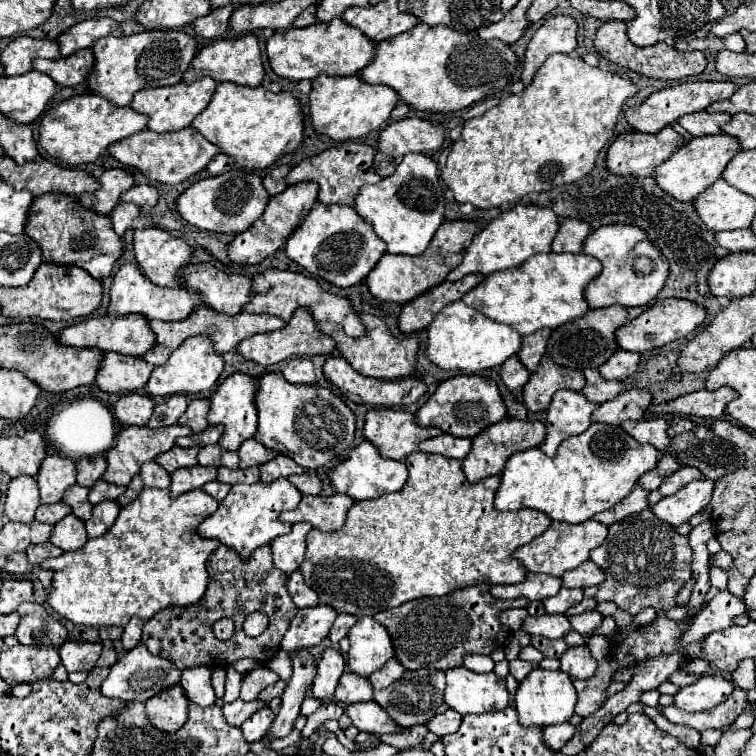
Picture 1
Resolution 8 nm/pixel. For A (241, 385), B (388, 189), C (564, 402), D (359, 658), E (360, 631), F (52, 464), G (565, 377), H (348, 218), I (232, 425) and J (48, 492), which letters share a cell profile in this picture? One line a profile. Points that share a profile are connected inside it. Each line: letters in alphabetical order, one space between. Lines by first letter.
A I
B
C
D E
F J
G
H

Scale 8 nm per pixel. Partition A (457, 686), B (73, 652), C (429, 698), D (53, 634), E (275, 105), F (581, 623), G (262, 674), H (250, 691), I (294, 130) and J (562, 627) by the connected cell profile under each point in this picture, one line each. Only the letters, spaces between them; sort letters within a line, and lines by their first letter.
A
B
C
D
E I
F
G H
J

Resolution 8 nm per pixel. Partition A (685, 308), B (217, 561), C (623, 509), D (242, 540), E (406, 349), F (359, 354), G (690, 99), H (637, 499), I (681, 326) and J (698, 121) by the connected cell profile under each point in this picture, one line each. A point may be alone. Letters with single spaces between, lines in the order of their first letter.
A I
B
C H
D
E F
G
J

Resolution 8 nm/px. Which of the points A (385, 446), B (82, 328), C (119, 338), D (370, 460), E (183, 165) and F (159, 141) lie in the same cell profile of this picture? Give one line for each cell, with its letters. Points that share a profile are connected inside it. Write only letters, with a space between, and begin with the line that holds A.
A
B C
D
E F

